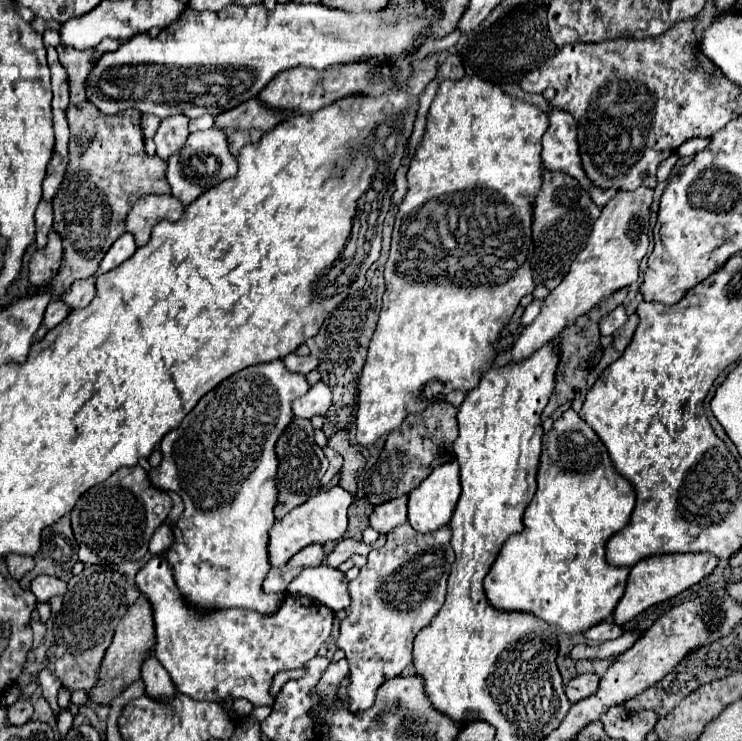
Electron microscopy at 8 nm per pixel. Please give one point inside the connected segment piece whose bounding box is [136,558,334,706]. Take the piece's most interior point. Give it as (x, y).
(217, 655)

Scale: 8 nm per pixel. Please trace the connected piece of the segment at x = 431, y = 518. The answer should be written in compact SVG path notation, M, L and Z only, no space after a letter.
M456 460L438 466L418 488L410 492L408 498L408 522L416 532L432 532L450 522L460 496L460 466Z

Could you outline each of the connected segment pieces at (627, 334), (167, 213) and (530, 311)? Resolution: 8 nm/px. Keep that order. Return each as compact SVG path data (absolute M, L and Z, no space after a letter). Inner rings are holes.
M632 314L632 316L628 316L626 324L624 324L620 330L616 330L616 332L612 334L612 338L614 338L614 344L612 344L612 346L614 346L618 352L624 352L626 344L628 344L628 342L632 340L632 336L634 336L636 326L638 326L638 316Z
M148 194L138 198L126 216L126 232L134 236L136 246L144 246L150 240L150 230L156 222L168 218L176 222L182 216L184 206L172 194Z
M532 300L532 304L524 310L524 314L522 314L522 320L520 320L520 324L522 324L522 328L524 326L528 326L536 316L538 316L538 310L540 310L540 304L542 304L542 300Z

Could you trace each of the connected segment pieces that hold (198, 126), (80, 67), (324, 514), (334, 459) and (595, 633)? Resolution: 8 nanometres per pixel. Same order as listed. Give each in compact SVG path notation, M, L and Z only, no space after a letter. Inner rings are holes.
M204 114L200 118L194 118L190 120L190 132L196 132L196 130L208 130L214 126L214 116L212 114Z
M102 40L96 48L88 48L88 50L76 50L72 46L58 46L58 58L60 64L68 70L68 82L70 82L70 102L72 104L80 104L86 102L86 76L88 72L94 68L96 60L104 54L104 52L112 52L120 46L118 40Z
M334 486L330 490L320 490L316 496L308 498L302 506L296 506L288 512L282 520L276 520L270 530L270 564L272 566L284 566L286 560L290 560L296 552L300 552L304 546L310 544L326 544L336 542L342 538L348 526L346 510L352 504L352 494L346 492L342 486Z
M324 448L324 454L326 454L326 458L330 460L330 466L328 466L328 470L326 470L326 474L324 474L324 478L322 478L322 486L326 486L330 480L332 480L332 476L342 468L342 456L336 452L336 450L332 450L332 448Z
M604 620L592 628L588 628L584 632L584 636L588 640L594 640L594 642L606 642L606 640L614 640L622 634L622 628L614 622L614 620Z

